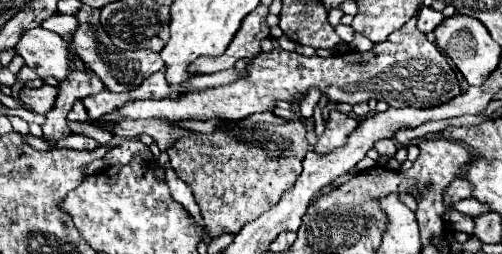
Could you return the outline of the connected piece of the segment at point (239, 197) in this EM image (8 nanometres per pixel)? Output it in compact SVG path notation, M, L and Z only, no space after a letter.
M301 101L291 102L296 120L278 118L272 112L254 114L242 120L220 120L220 126L212 134L190 132L166 150L180 180L192 188L210 238L238 234L246 222L252 222L262 212L270 210L280 202L282 194L294 186L308 152L306 130L300 120Z

